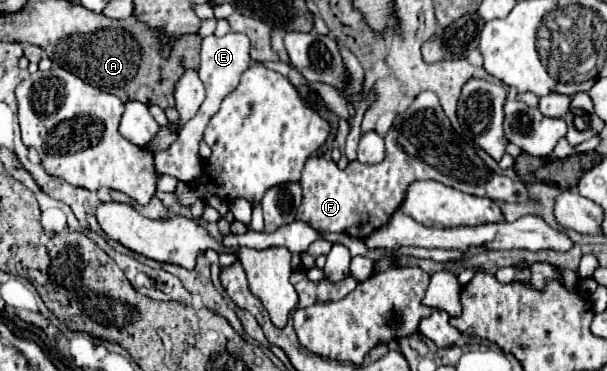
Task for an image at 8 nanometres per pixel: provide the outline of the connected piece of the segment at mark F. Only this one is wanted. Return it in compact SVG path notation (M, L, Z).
M431 91L419 93L413 105L405 113L397 115L393 127L385 135L385 149L387 155L381 163L363 165L359 161L351 161L343 171L337 169L333 161L311 157L305 163L299 181L303 187L303 201L297 211L297 219L317 231L335 231L365 239L373 229L389 221L391 213L401 205L401 199L405 199L405 187L413 179L435 179L463 193L481 193L483 197L505 203L529 201L525 183L493 173L479 159L475 149L467 147L467 143L453 131L437 95Z

